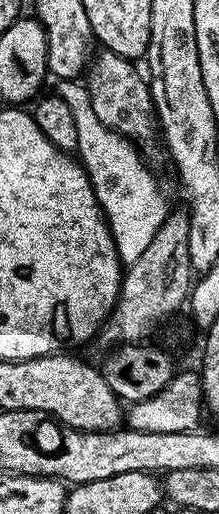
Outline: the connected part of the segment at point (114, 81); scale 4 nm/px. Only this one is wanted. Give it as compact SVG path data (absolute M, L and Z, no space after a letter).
M108 49L96 52L85 73L85 88L87 97L91 100L93 115L97 115L99 122L112 129L114 133L126 137L147 154L155 149L157 118L148 78L142 72L139 74L135 70L135 65L134 60L117 55Z

